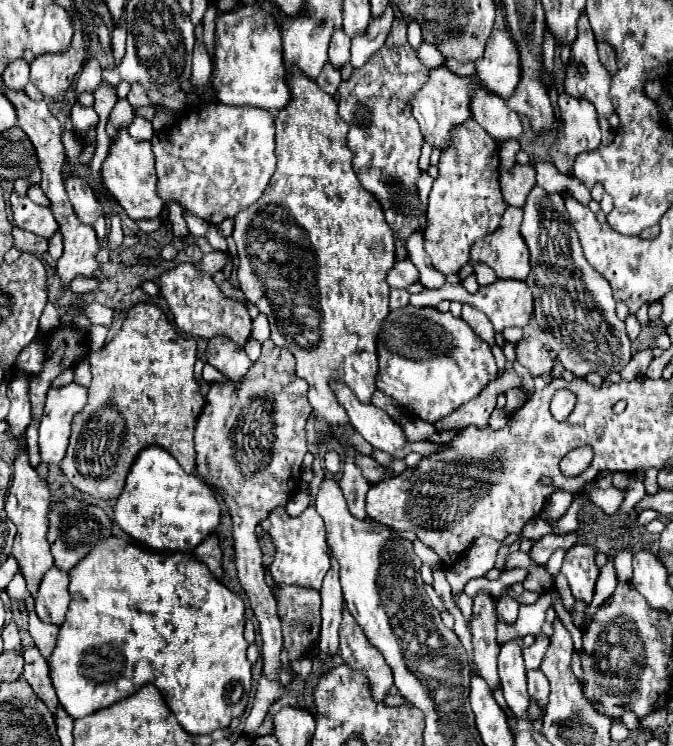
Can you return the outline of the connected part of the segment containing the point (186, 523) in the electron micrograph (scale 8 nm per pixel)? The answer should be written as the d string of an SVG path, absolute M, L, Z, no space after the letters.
M150 445L136 457L122 495L114 507L116 523L136 541L158 551L192 551L208 535L218 533L220 503L212 487L198 475L184 473L180 463L160 447Z

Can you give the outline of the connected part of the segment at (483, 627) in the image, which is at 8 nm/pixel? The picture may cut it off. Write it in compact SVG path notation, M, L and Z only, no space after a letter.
M480 591L474 597L474 619L470 623L472 627L472 645L474 645L474 663L478 669L478 675L488 681L488 685L494 689L498 685L498 671L496 661L500 653L500 645L496 641L496 601L494 595L488 591Z

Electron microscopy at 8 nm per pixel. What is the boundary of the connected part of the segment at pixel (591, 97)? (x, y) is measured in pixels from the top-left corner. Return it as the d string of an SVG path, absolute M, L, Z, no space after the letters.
M582 13L580 19L578 19L578 37L576 41L572 43L572 57L566 65L566 81L564 81L564 91L574 95L574 97L580 97L580 99L586 99L590 101L598 115L600 117L608 117L614 107L610 103L610 95L608 95L608 89L610 89L610 71L600 63L598 59L598 51L596 51L596 39L594 39L594 33L592 33L592 27L590 27L590 21L588 21L588 15Z

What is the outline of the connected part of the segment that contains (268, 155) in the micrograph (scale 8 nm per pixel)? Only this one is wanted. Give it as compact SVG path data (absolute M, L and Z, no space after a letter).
M200 103L196 109L188 111L188 115L178 119L170 131L156 133L150 141L156 157L160 197L166 201L180 201L184 211L190 211L208 223L222 223L228 217L236 217L262 197L276 167L274 141L276 129L270 111L258 107L232 107L224 103Z

